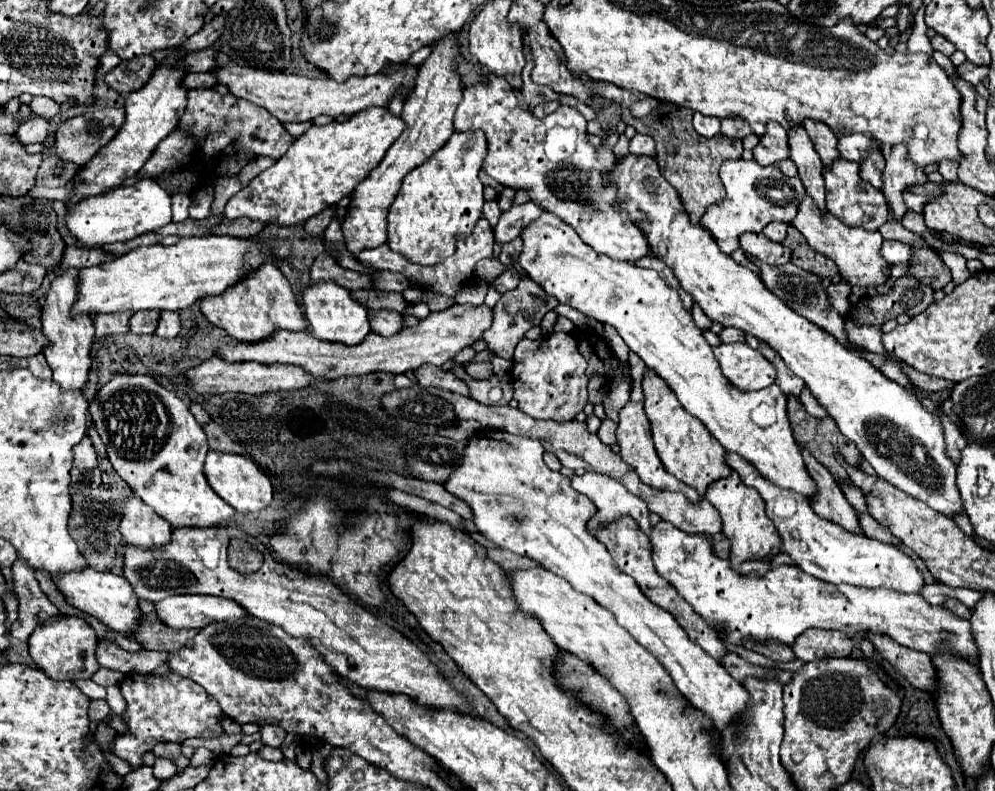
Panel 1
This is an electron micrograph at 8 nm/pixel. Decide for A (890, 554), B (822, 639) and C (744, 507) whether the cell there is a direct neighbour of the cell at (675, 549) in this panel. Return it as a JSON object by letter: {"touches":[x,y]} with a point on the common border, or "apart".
{"A":{"touches":[852,584]},"B":{"touches":[821,629]},"C":{"touches":[746,574]}}

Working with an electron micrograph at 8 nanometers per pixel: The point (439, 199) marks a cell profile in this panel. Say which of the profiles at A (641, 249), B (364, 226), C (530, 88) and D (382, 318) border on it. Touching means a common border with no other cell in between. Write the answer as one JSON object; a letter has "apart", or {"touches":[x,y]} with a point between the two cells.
{"A":{"touches":[484,137]},"B":{"touches":[402,182]},"C":"apart","D":"apart"}

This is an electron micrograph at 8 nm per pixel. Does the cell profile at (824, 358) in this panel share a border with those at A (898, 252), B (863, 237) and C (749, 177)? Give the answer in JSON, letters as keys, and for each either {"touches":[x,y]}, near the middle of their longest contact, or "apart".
{"A":"apart","B":"apart","C":{"touches":[714,240]}}

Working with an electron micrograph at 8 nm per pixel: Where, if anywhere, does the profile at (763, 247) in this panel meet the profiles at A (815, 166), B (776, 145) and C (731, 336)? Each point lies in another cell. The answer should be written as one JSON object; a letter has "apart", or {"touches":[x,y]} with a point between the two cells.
{"A":"apart","B":"apart","C":"apart"}

